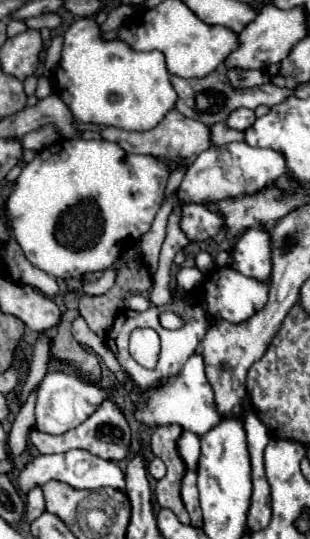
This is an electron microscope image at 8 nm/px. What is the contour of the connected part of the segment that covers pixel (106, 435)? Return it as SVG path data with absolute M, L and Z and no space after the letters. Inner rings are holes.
M104 401L96 409L96 413L92 413L80 427L70 429L64 435L46 435L46 433L40 433L40 431L34 429L30 433L30 441L32 441L32 445L42 455L48 455L48 453L66 453L70 449L84 449L84 451L90 451L92 455L102 457L102 459L108 459L108 461L122 461L128 455L132 437L130 437L128 421L122 415L122 411L118 409L118 405L114 401Z

